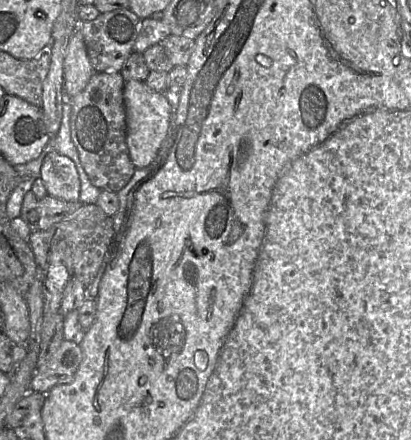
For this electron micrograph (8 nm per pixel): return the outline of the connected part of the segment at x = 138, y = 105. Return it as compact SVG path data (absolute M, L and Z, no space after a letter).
M125 81L123 88L126 111L126 143L129 157L135 168L156 162L157 154L170 123L170 104L163 92L157 92L144 81Z

